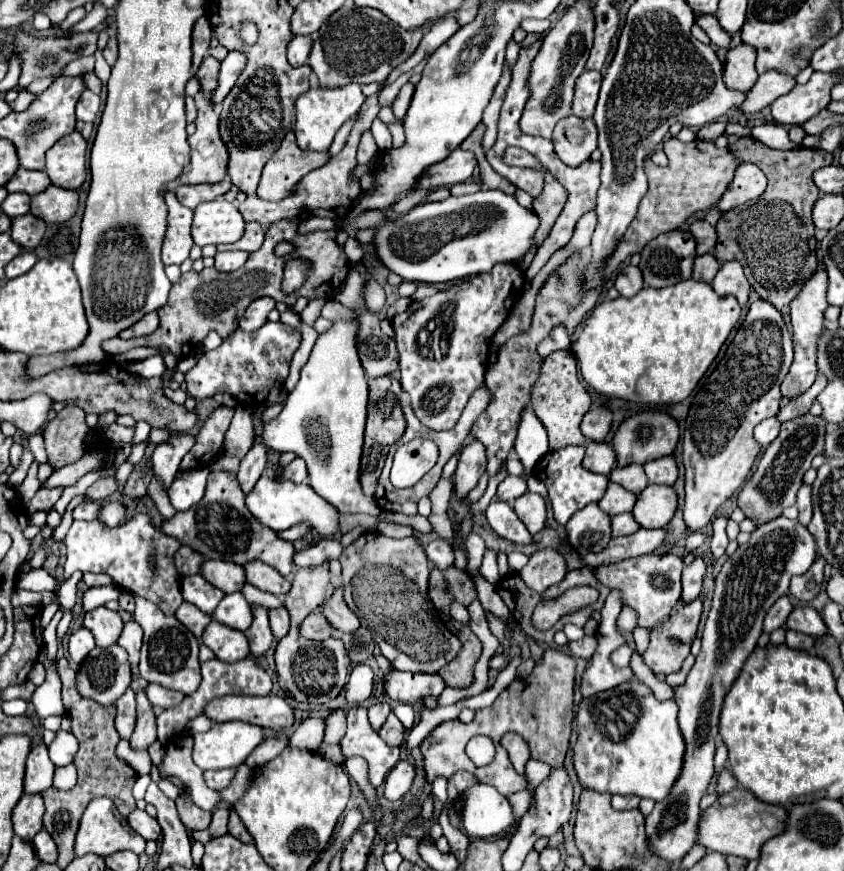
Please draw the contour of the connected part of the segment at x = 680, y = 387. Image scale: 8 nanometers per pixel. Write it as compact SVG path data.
M693 278L667 288L643 288L633 298L619 296L617 300L603 300L597 304L581 336L571 344L571 354L579 360L585 382L597 394L643 404L677 404L693 392L731 328L737 324L739 314L741 306L733 296L721 298L709 284L695 282Z

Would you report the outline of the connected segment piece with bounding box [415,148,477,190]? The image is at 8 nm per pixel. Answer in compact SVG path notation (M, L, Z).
M459 148L455 150L455 154L451 154L451 158L445 158L443 162L437 162L435 166L429 166L427 170L423 170L419 182L415 184L415 190L417 188L435 190L441 186L453 186L457 182L467 182L475 166L477 166L477 160L473 152L465 152Z

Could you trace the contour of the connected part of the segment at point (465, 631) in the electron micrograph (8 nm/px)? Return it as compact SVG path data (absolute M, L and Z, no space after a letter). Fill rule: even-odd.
M453 620L453 634L463 642L463 650L439 674L445 678L445 682L449 686L465 688L465 686L469 686L473 682L473 668L475 668L475 662L481 656L483 646L481 646L479 638L473 632L469 634L469 626L467 624L459 624L459 622Z

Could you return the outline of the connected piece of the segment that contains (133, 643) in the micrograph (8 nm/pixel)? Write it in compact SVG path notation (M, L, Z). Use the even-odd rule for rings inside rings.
M127 622L123 628L123 634L119 638L119 646L127 650L129 654L129 664L135 670L139 664L139 650L141 650L141 638L143 638L143 630L139 628L137 622Z

